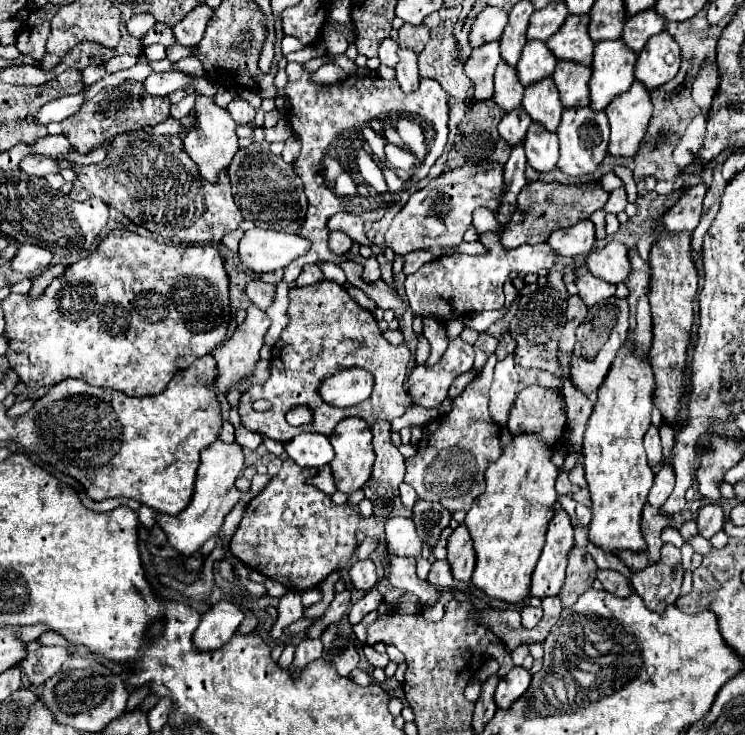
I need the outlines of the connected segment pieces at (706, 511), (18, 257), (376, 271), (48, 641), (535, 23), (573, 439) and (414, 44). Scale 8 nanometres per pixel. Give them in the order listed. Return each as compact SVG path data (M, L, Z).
M716 503L700 507L698 515L696 515L696 523L698 523L700 535L710 539L714 533L718 533L724 527L724 511L722 511L722 507L716 505Z
M20 245L10 265L14 271L22 275L38 275L48 269L50 261L52 261L52 253L48 249L34 247L34 245Z
M366 259L364 261L364 277L366 277L366 281L370 283L370 281L376 281L378 277L380 277L380 267L378 267L378 261L376 259Z
M52 631L40 635L36 641L40 645L62 645L62 647L70 647L70 643L66 643L66 639L60 639L60 635L52 635Z
M562 1L550 3L548 7L544 7L540 11L534 11L532 17L530 17L528 31L526 31L528 39L546 41L550 35L554 35L562 27L566 17L568 17L568 7Z
M564 379L564 401L566 401L566 415L568 415L568 437L570 437L570 449L582 451L582 437L588 427L588 419L592 415L594 403L590 397L586 397L572 379Z
M404 23L398 29L398 45L402 49L412 49L414 53L420 53L424 49L424 45L428 43L430 37L430 29L426 25L408 25Z

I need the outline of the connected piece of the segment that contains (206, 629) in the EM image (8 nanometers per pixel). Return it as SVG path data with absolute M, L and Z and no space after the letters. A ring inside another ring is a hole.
M218 601L202 615L202 621L194 631L194 645L202 651L218 649L236 633L242 619L244 613L236 603Z

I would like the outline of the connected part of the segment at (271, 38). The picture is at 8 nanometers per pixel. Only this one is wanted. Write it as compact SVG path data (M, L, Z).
M272 25L272 29L268 29L268 39L264 43L264 49L262 49L262 55L260 55L260 61L258 61L258 67L260 67L262 73L270 71L270 63L272 63L272 57L274 57L274 41L276 41L276 33L274 33L274 25Z

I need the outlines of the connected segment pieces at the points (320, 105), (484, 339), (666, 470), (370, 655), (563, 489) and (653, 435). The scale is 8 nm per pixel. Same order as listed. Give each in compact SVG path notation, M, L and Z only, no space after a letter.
M288 63L288 85L286 95L290 97L290 117L294 135L302 141L302 151L294 163L298 177L304 181L304 193L308 197L308 211L306 219L300 227L300 235L312 241L311 248L305 255L313 263L333 262L340 265L347 260L345 255L332 255L328 251L328 229L326 223L334 215L334 177L328 173L334 171L334 161L356 161L358 151L362 149L362 141L358 139L360 127L370 123L374 117L390 117L390 115L412 115L434 125L446 125L448 119L448 93L442 91L438 81L434 79L420 79L420 89L416 93L402 93L398 81L384 81L380 77L358 77L354 85L314 85L308 77L298 77L292 81L292 73L306 73L302 71L300 63Z
M486 331L478 335L478 339L476 339L476 343L474 343L474 353L476 353L474 367L476 367L476 369L482 369L482 365L486 363L486 359L494 353L496 345L498 345L498 339L496 339L494 335L490 335L490 333L486 333Z
M666 463L666 465L662 465L662 469L656 473L654 487L652 487L650 495L648 495L648 503L650 503L650 505L656 505L656 507L662 507L672 489L674 489L674 469Z
M366 645L364 647L364 657L368 659L368 663L372 665L372 667L386 667L388 665L388 655L386 653L378 653L376 649L372 649L370 645Z
M560 469L560 475L558 475L558 479L556 479L556 491L558 491L558 495L568 495L568 493L576 493L578 489L580 489L580 487L578 487L578 485L574 485L574 483L570 481L568 473Z
M652 425L648 429L648 433L644 435L644 447L646 447L646 455L648 455L648 463L654 467L662 461L662 443L660 443L660 435L658 429Z

